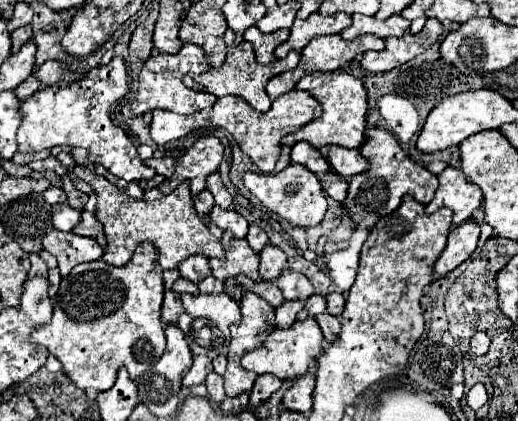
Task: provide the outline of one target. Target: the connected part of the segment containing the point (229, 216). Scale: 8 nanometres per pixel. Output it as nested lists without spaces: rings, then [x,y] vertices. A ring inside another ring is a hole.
[[[214,205],[214,209],[210,211],[210,219],[214,225],[218,225],[222,231],[232,231],[238,239],[244,239],[246,237],[246,231],[248,231],[248,221],[232,211],[232,209],[222,209],[218,205]]]

